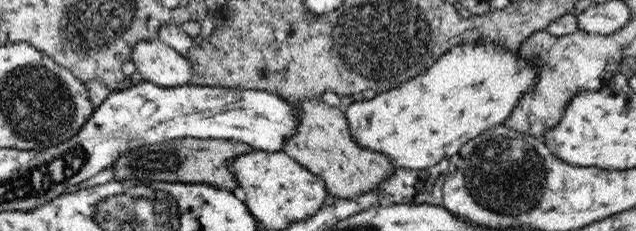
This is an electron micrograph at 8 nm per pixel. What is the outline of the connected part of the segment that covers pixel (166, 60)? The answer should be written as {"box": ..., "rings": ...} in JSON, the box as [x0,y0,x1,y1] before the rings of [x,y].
{"box":[133,39,193,86],"rings":[[[160,39],[139,41],[133,47],[133,61],[145,81],[160,86],[187,85],[193,77],[193,68],[187,55],[179,53]]]}

